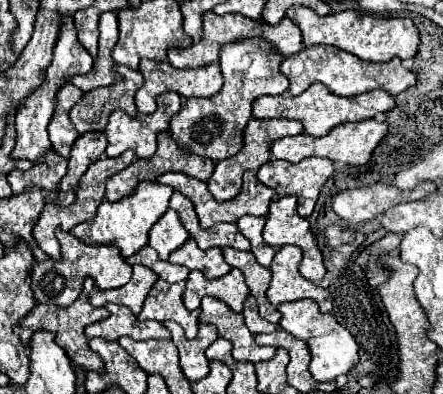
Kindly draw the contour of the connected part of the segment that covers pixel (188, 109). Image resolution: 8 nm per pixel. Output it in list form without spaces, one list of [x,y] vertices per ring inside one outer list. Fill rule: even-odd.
[[[244,38],[224,44],[220,50],[220,68],[224,74],[224,86],[220,92],[210,98],[186,98],[180,112],[170,122],[170,134],[182,148],[186,146],[192,154],[210,158],[212,162],[238,154],[244,144],[242,130],[252,118],[252,102],[258,96],[276,96],[288,90],[288,80],[272,68],[272,60],[258,38]]]

